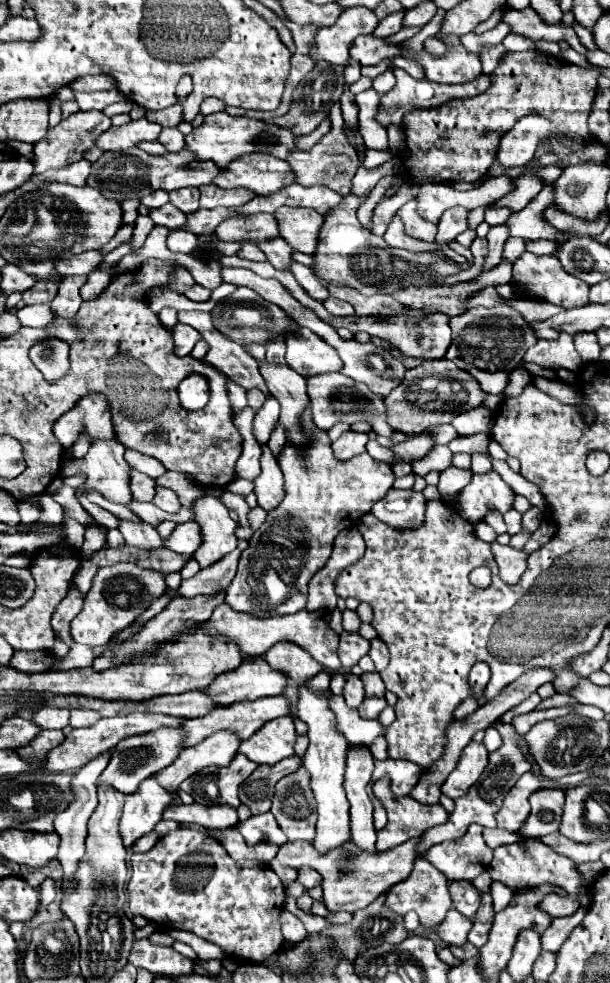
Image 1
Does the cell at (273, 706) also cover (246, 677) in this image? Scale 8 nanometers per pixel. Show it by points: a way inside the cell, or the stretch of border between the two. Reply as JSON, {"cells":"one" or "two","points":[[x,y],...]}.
{"cells":"two","points":[[219,706],[228,706],[229,704],[241,700],[255,701],[256,699],[263,699],[264,697],[277,697],[278,695],[284,694]]}

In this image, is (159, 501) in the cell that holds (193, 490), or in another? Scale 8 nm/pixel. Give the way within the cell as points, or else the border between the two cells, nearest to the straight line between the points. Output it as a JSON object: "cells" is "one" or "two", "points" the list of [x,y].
{"cells":"two","points":[[157,484],[174,491],[178,496],[181,507]]}

